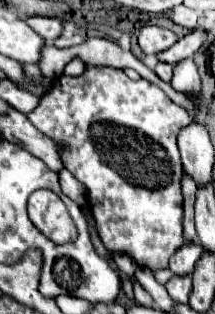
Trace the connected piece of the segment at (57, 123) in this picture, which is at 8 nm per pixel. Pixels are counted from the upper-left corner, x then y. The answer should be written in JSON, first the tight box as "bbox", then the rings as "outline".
{"bbox":[27,65,193,271],"outline":[[[87,65],[85,73],[79,77],[57,77],[27,117],[43,135],[51,137],[61,147],[59,153],[65,169],[87,187],[89,207],[105,247],[111,253],[131,255],[139,267],[147,267],[151,271],[165,269],[173,251],[185,243],[181,225],[183,167],[177,149],[177,133],[193,121],[191,115],[147,79],[133,81],[123,73],[123,69]]]}

